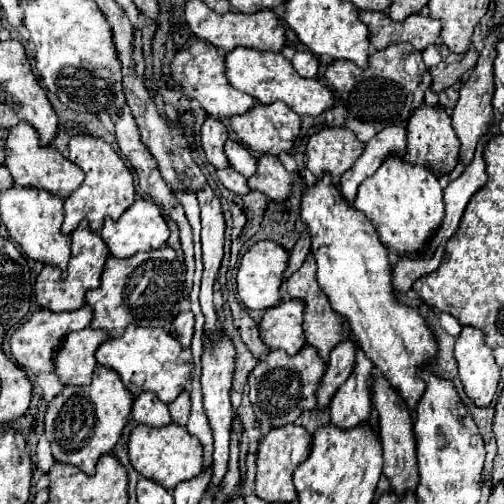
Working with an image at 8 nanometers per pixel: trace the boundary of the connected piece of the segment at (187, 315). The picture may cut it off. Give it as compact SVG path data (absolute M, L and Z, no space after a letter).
M181 312L171 324L171 334L181 342L183 348L189 348L193 336L193 312Z

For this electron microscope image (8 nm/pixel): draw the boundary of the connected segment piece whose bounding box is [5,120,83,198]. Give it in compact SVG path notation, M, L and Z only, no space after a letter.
M25 120L9 128L9 136L5 142L5 166L11 172L15 184L43 188L43 190L53 192L59 198L69 196L69 192L79 188L79 184L83 182L83 172L71 160L67 160L57 148L41 146L39 134Z

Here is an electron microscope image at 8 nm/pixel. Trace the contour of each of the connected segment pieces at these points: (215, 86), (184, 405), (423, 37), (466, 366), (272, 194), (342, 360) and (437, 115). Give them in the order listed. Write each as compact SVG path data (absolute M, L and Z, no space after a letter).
M193 38L191 44L187 42L181 50L177 50L169 68L171 68L173 80L181 86L183 94L187 98L197 100L201 104L201 108L215 118L229 118L233 114L243 114L255 104L255 100L251 96L247 96L245 92L239 92L239 90L231 88L231 84L227 84L227 78L223 76L223 52L201 38Z
M183 390L169 404L169 412L171 412L171 418L173 418L171 424L159 426L159 428L151 428L151 426L145 426L145 424L137 424L135 430L129 436L127 450L129 450L129 460L131 460L133 468L139 474L143 474L145 478L159 482L167 490L175 488L183 480L189 480L191 476L195 476L195 472L201 472L201 468L203 468L203 446L185 428L189 410L191 410L189 392Z
M359 10L359 20L369 28L369 42L375 50L387 48L391 42L411 42L415 50L423 50L439 40L441 24L423 14L411 14L403 22L395 22L383 12Z
M463 326L455 340L455 360L467 396L477 406L487 406L499 384L499 366L495 364L491 348L483 344L483 332L479 328Z
M261 154L261 158L257 158L257 174L251 176L247 182L249 188L263 192L271 200L283 202L291 194L291 178L293 174L285 170L277 156Z
M347 340L347 342L337 344L331 350L327 370L325 370L325 374L321 378L321 384L317 388L317 408L327 408L329 406L331 396L349 378L353 366L355 366L355 342Z
M425 102L411 114L413 116L409 116L407 120L407 152L409 152L407 158L411 162L429 164L437 172L449 174L455 168L459 156L459 140L451 128L449 114L445 112L443 106L429 106Z

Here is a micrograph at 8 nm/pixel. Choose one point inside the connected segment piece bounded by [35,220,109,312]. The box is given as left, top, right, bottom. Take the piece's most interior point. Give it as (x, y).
(89, 253)

